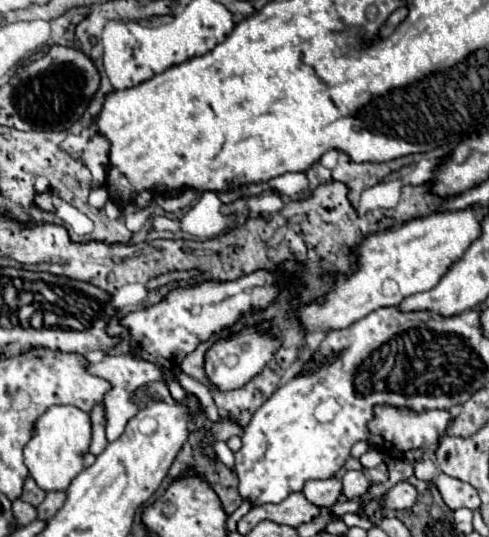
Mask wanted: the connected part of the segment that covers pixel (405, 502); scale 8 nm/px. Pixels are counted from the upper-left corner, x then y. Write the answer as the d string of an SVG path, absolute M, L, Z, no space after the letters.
M408 481L396 483L384 497L384 505L390 509L410 509L418 499L416 487L412 487Z

